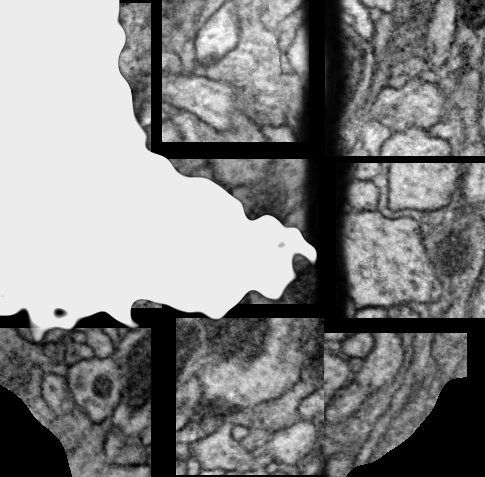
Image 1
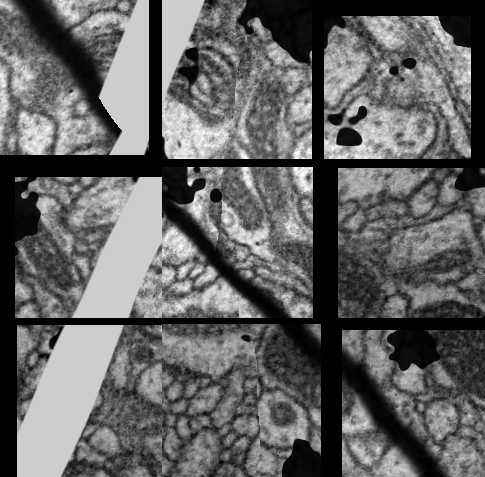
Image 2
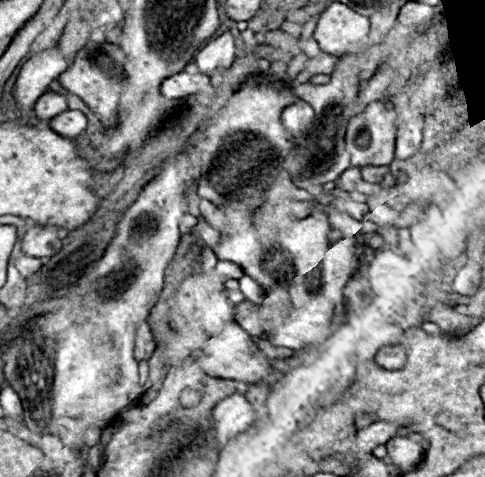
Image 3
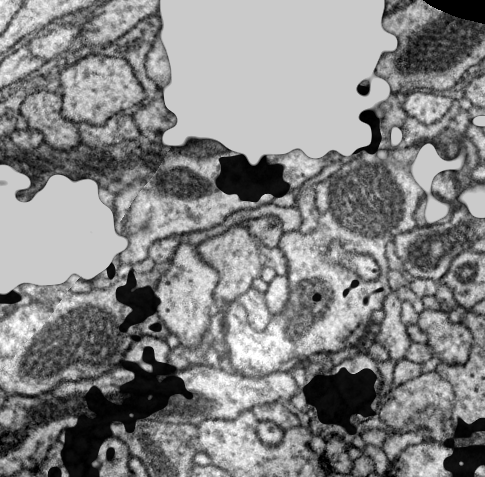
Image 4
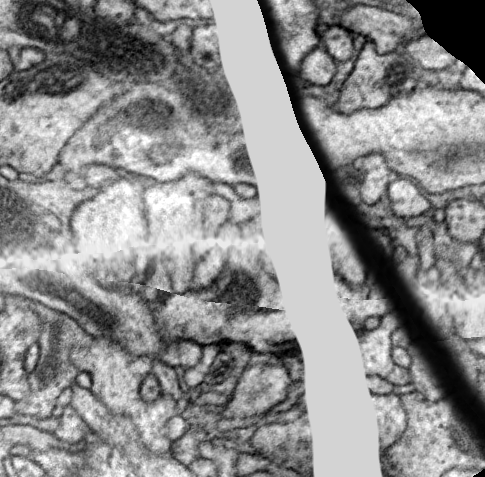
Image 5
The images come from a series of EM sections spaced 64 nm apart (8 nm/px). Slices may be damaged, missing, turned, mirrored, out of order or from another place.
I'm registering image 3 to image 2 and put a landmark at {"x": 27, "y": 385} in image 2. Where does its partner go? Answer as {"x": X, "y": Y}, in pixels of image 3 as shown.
{"x": 453, "y": 319}

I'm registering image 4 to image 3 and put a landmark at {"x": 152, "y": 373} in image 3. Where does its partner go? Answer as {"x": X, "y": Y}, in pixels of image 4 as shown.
{"x": 149, "y": 274}

